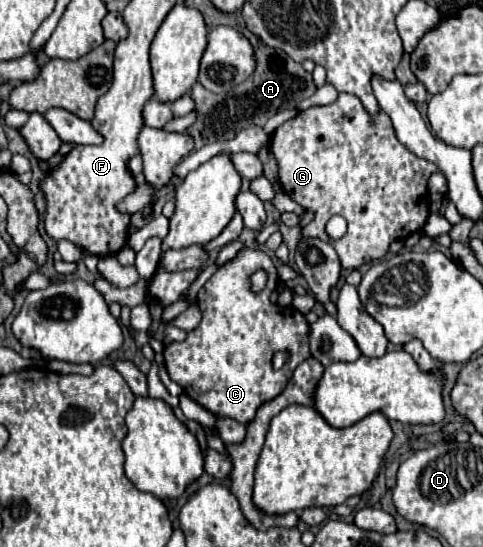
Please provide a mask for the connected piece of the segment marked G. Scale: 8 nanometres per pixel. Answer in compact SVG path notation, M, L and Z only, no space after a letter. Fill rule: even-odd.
M341 92L333 104L311 106L305 112L299 112L271 134L269 150L279 166L281 190L307 212L313 212L313 222L303 226L301 238L321 238L331 242L339 254L341 266L347 270L357 270L367 262L383 258L389 252L391 242L403 240L413 232L421 232L429 218L427 182L431 174L439 172L437 166L407 150L397 140L391 118L385 112L379 112L377 118L371 118L363 110L361 100L353 94ZM335 214L341 214L349 226L341 240L329 240L325 232L327 220Z

